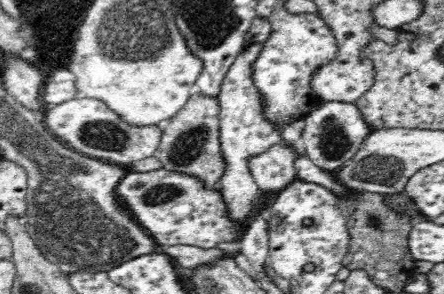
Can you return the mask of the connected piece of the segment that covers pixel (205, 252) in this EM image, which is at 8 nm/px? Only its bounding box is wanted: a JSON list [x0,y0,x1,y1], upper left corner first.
[160,245,225,273]

